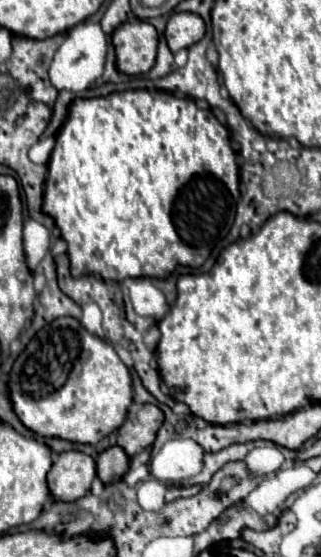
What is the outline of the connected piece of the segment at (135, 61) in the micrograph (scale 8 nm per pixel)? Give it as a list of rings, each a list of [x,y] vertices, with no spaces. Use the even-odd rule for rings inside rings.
[[[147,21],[119,25],[113,31],[111,43],[115,47],[115,65],[119,73],[139,75],[153,67],[157,53],[157,31]]]

